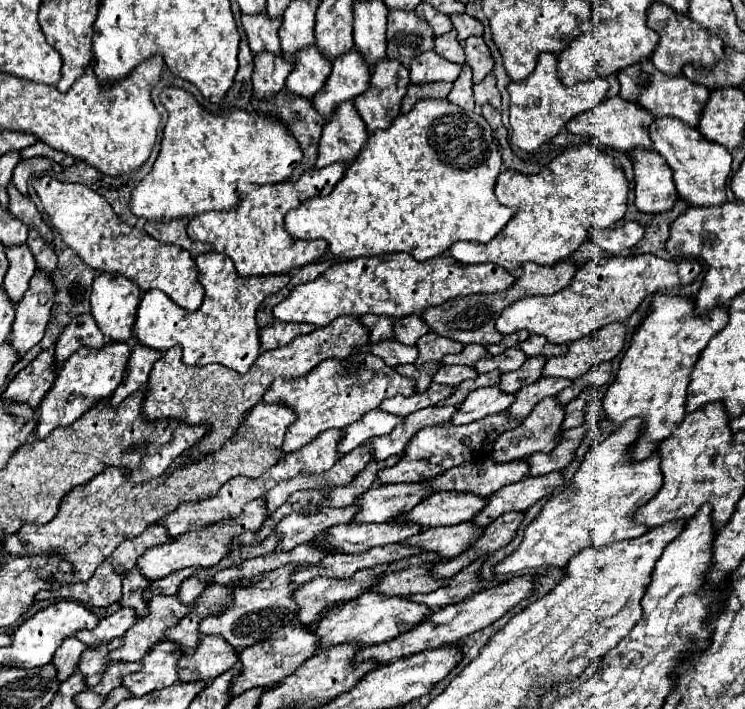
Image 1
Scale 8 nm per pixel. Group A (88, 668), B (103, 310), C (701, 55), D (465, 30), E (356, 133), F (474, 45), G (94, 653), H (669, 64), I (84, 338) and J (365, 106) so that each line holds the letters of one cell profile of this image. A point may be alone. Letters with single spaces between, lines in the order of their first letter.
A G
B
C H
D
E
F
I
J

